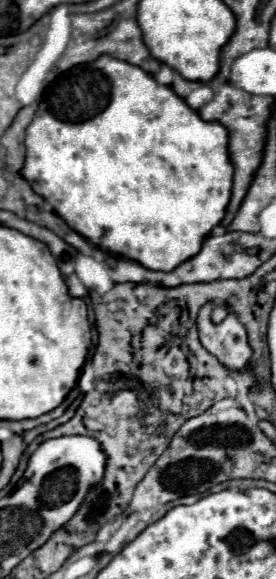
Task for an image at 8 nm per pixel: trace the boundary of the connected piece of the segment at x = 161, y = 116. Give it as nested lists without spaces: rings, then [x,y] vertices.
[[[108,54],[100,56],[98,60],[90,64],[80,64],[64,74],[60,74],[44,92],[44,98],[36,110],[36,116],[32,124],[26,130],[26,164],[22,168],[22,176],[30,182],[32,189],[38,196],[50,202],[54,212],[66,220],[66,224],[88,238],[94,246],[102,250],[110,250],[114,254],[126,256],[130,260],[136,260],[144,268],[150,270],[164,270],[170,272],[184,260],[196,256],[200,252],[204,238],[210,234],[210,230],[220,224],[226,212],[226,204],[230,200],[232,190],[232,164],[228,158],[228,130],[218,122],[206,122],[198,116],[196,110],[192,110],[180,96],[174,94],[170,86],[158,84],[148,72],[144,72],[138,66],[132,66],[124,60],[112,58]]]

